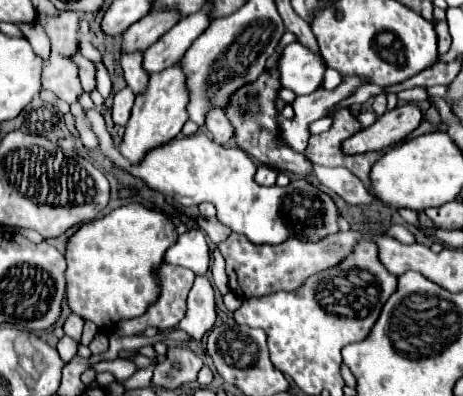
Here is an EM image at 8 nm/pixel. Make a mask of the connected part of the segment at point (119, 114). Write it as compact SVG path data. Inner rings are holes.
M129 88L119 90L119 92L113 96L113 120L115 120L115 124L125 126L125 124L129 122L133 100L135 100L135 94L133 94Z

